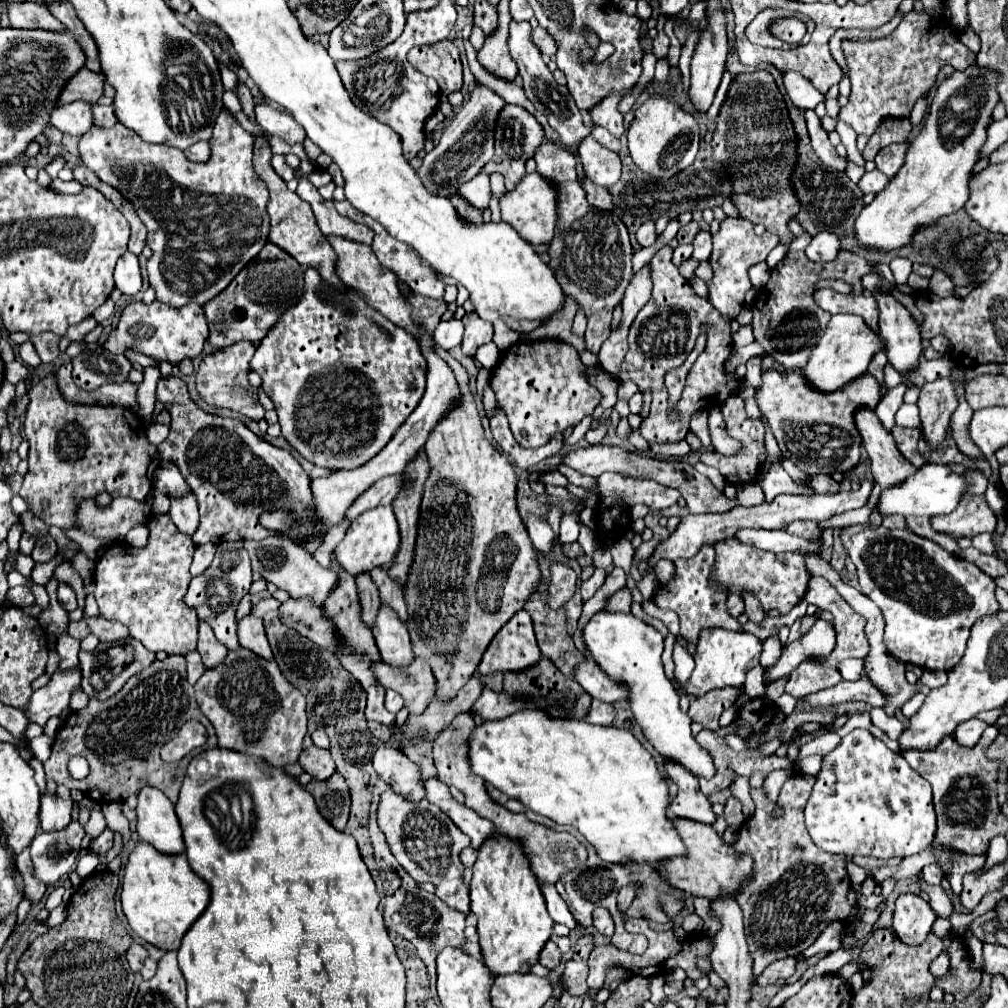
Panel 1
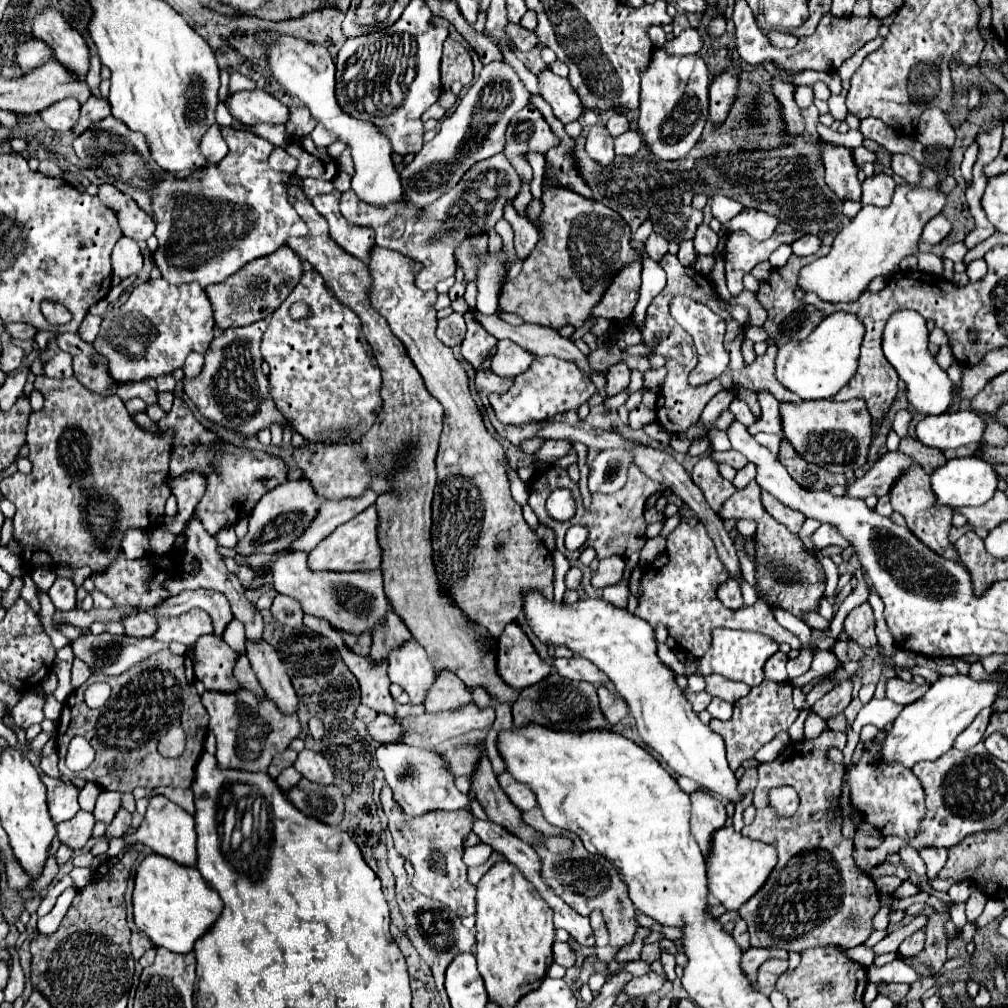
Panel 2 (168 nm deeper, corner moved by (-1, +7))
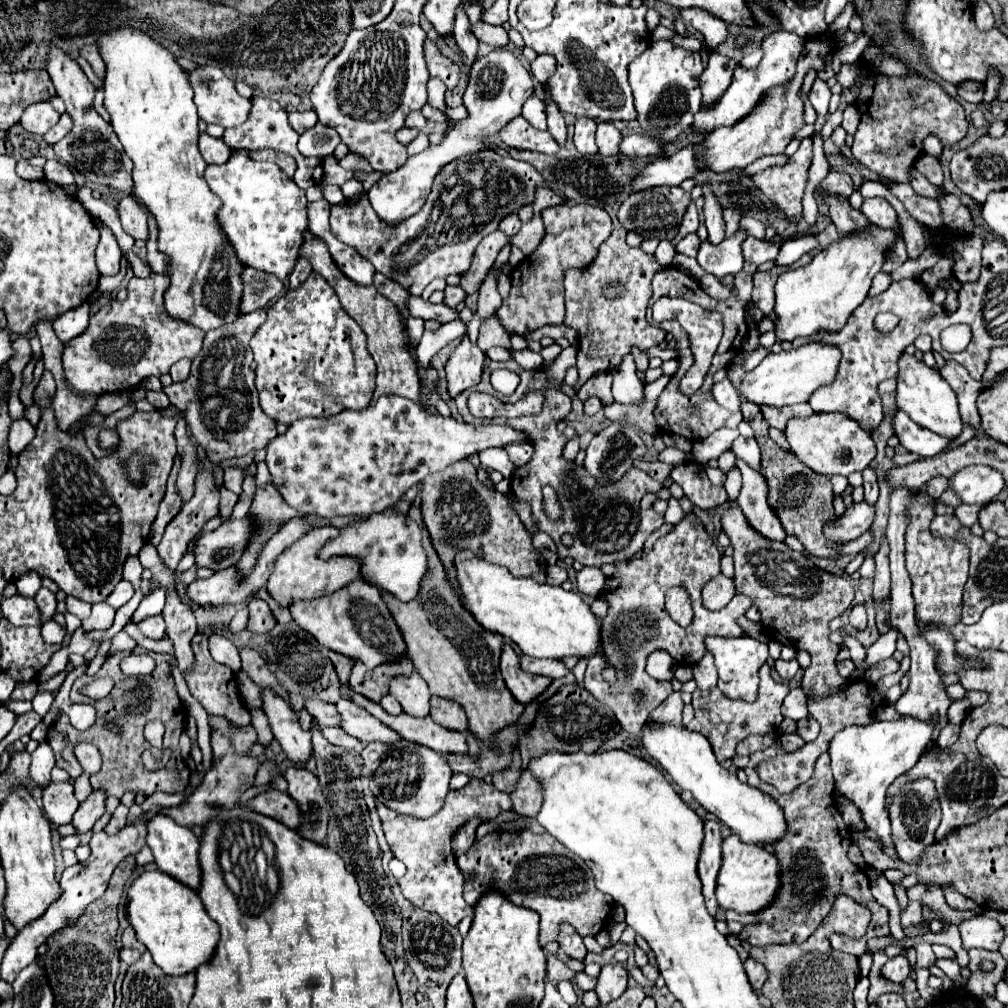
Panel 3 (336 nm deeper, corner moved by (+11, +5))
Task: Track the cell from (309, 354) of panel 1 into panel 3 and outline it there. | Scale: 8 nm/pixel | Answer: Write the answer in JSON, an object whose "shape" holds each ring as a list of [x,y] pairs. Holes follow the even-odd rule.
{"shape":[[[312,272],[296,290],[288,290],[282,298],[278,298],[268,308],[268,320],[252,336],[250,348],[254,352],[254,362],[258,364],[258,368],[256,368],[256,388],[258,388],[258,394],[260,394],[260,406],[272,420],[276,420],[276,422],[280,422],[284,426],[290,426],[292,420],[300,420],[300,418],[330,418],[330,416],[336,416],[342,410],[362,410],[362,408],[366,408],[370,404],[370,398],[372,398],[376,386],[376,365],[367,351],[366,335],[357,322],[344,312],[336,292],[332,290],[332,286],[320,274]]]}

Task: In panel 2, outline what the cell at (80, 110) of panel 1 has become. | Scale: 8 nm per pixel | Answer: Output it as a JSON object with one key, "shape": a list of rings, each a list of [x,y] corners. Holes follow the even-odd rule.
{"shape":[[[74,98],[60,100],[40,112],[40,118],[46,122],[46,126],[56,132],[72,130],[78,116],[80,116],[80,102],[76,102]]]}

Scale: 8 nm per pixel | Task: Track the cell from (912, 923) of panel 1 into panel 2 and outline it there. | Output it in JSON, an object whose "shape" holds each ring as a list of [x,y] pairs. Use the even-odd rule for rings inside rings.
{"shape":[[[920,930],[920,932],[912,934],[910,938],[906,938],[906,940],[902,942],[902,944],[900,944],[900,948],[898,948],[898,952],[900,952],[904,958],[916,956],[916,954],[924,948],[924,940],[926,940],[926,934]]]}

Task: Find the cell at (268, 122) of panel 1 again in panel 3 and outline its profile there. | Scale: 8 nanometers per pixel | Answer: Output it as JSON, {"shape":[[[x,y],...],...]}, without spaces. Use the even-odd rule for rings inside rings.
{"shape":[[[198,66],[190,72],[190,80],[194,86],[194,104],[204,122],[236,128],[248,120],[252,98],[240,96],[234,82],[220,68]]]}

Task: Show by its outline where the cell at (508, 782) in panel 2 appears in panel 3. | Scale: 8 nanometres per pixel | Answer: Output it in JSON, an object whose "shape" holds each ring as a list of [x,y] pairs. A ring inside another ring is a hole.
{"shape":[[[522,772],[514,790],[508,794],[512,808],[522,816],[536,816],[540,810],[540,786],[532,780],[530,772]]]}

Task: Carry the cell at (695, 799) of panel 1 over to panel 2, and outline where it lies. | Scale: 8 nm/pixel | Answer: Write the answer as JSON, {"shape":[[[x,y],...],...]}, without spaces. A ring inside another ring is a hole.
{"shape":[[[698,790],[690,794],[690,800],[692,800],[692,834],[700,844],[704,858],[708,858],[712,834],[724,826],[728,816],[724,804],[710,792]]]}

